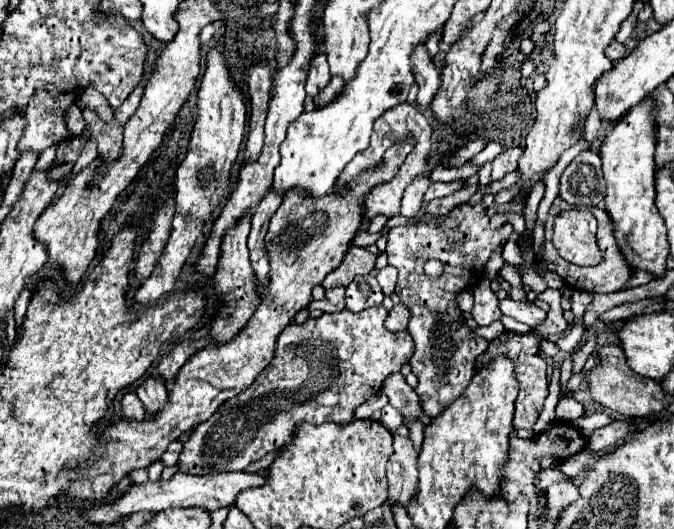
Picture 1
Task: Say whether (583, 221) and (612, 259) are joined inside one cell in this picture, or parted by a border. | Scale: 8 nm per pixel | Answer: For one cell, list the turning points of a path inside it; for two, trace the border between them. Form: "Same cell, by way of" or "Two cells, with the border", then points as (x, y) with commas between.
Two cells, with the border (583, 266), (595, 266), (602, 263), (601, 248), (598, 246), (598, 242), (596, 242), (598, 221), (588, 209)

